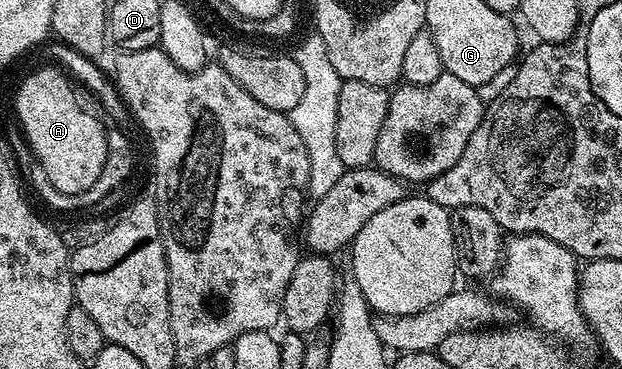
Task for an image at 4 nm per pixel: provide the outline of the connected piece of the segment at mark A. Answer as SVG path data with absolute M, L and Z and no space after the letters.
M41 66L38 72L31 73L17 88L17 120L29 139L36 163L43 174L47 174L51 186L63 194L83 194L83 190L91 190L99 174L103 174L103 162L107 162L107 128L92 112L80 108L78 93L73 92L69 82L70 77L57 66Z

